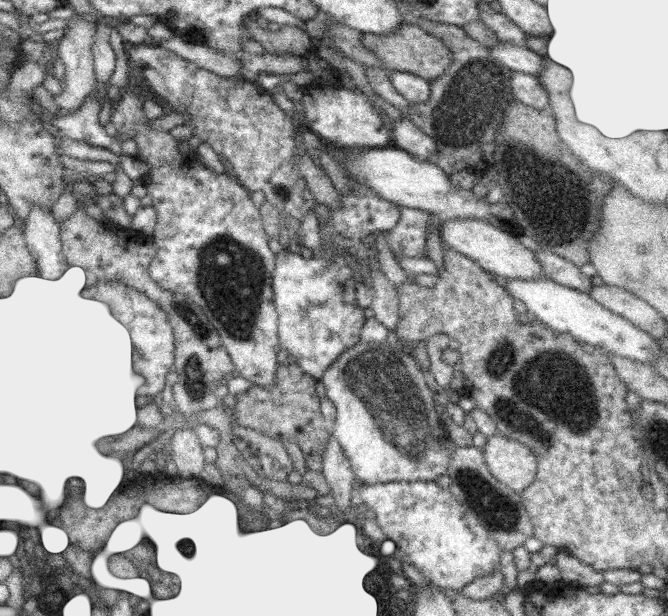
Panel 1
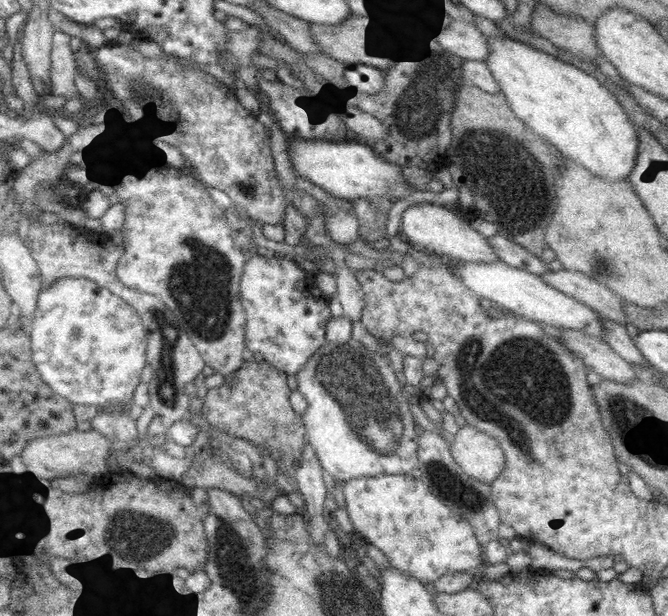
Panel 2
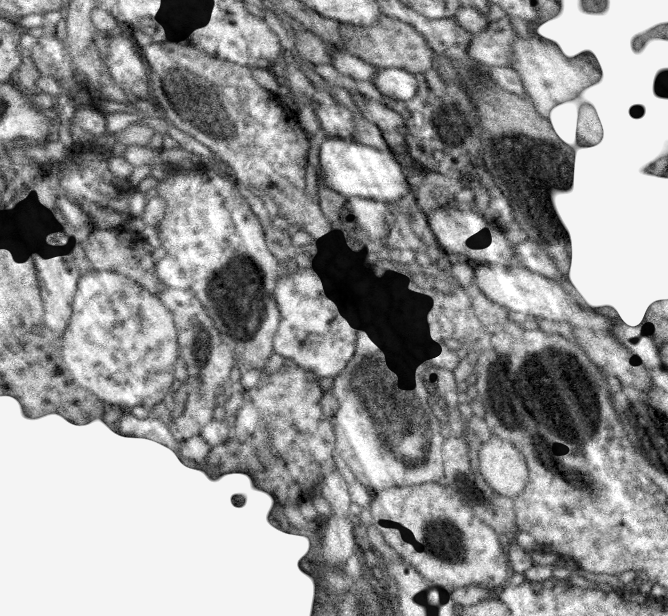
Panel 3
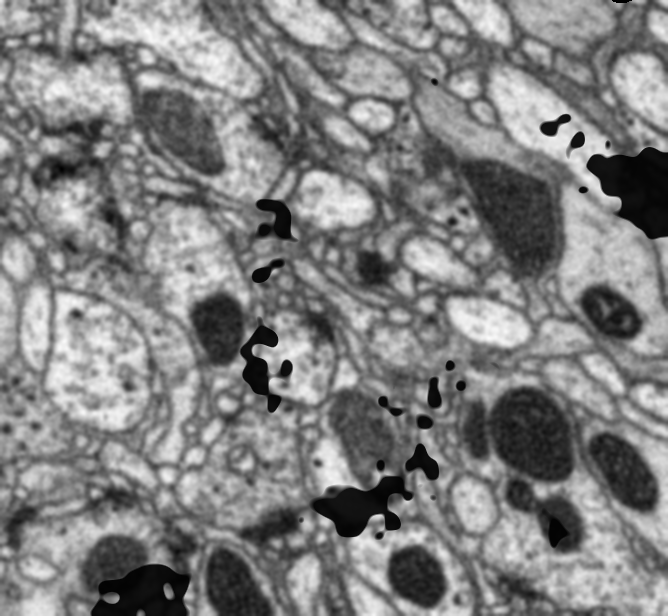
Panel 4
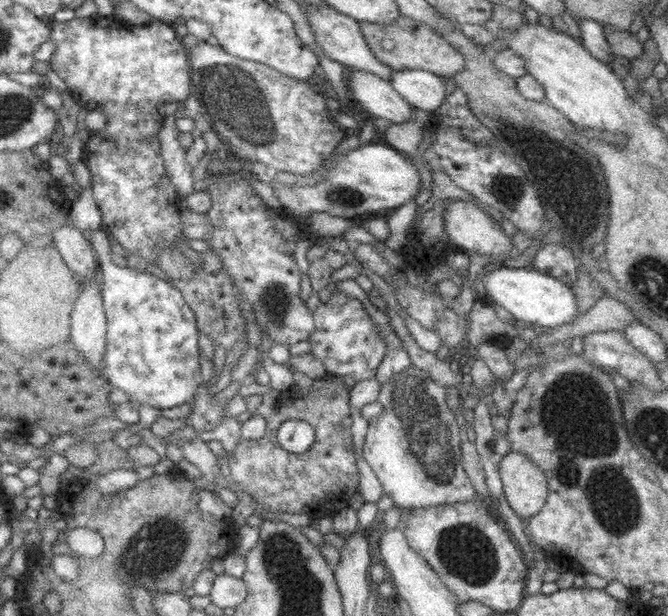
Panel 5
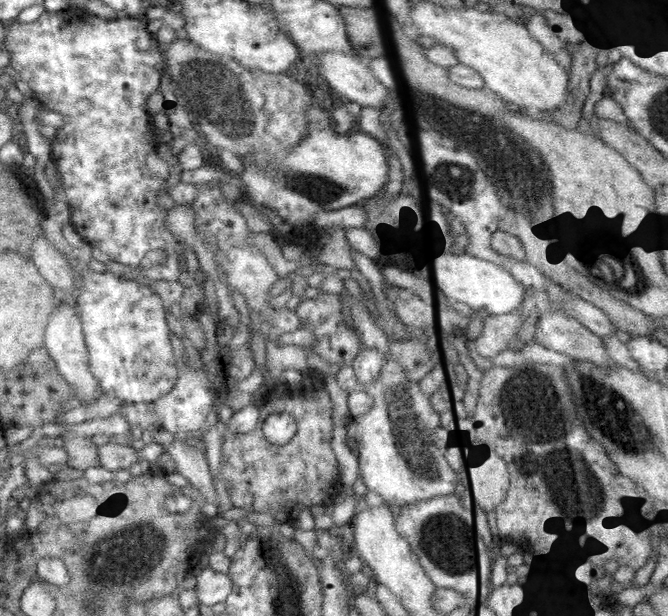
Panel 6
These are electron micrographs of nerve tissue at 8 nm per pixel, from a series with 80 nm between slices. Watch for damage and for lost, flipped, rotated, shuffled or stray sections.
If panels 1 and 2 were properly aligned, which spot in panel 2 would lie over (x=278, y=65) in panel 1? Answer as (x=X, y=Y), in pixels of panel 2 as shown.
(x=238, y=62)

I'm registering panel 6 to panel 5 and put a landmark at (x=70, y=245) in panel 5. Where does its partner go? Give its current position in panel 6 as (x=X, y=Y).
(x=42, y=246)

